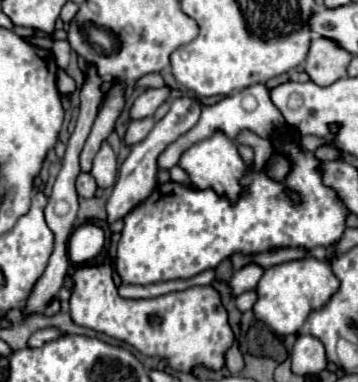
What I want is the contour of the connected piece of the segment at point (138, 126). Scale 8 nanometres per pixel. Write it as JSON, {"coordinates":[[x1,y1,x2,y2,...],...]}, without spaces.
{"coordinates":[[146,117,146,119,140,119,140,121,132,121,132,123,128,125,124,137,122,137,122,143,124,143,126,147,134,147,136,143,144,141,146,135,152,131,154,123,156,123,156,121,154,121,152,117]]}

